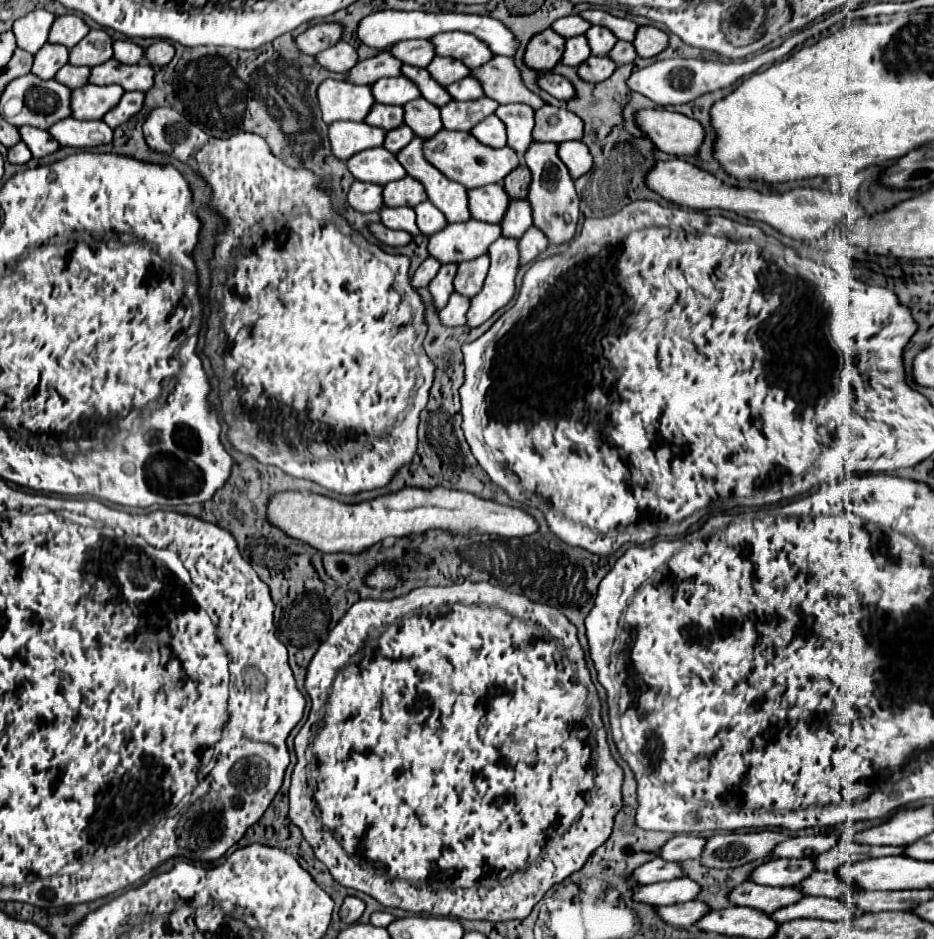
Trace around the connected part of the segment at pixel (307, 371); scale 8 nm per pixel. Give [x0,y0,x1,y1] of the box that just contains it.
[143,107,433,495]

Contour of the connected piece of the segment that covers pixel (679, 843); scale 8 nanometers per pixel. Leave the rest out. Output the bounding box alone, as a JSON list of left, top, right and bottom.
[659,835,705,861]

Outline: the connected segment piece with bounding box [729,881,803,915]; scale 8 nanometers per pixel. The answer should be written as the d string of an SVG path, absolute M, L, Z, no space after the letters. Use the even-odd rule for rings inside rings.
M745 881L741 885L737 885L731 893L729 893L729 901L737 907L751 907L757 909L761 913L771 915L773 911L787 907L795 901L799 901L803 895L799 893L799 889L791 887L791 889L767 889L765 885L751 885L751 881Z

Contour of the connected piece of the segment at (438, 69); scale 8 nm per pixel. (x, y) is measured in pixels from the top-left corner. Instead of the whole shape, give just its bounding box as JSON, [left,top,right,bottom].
[427,57,469,85]

